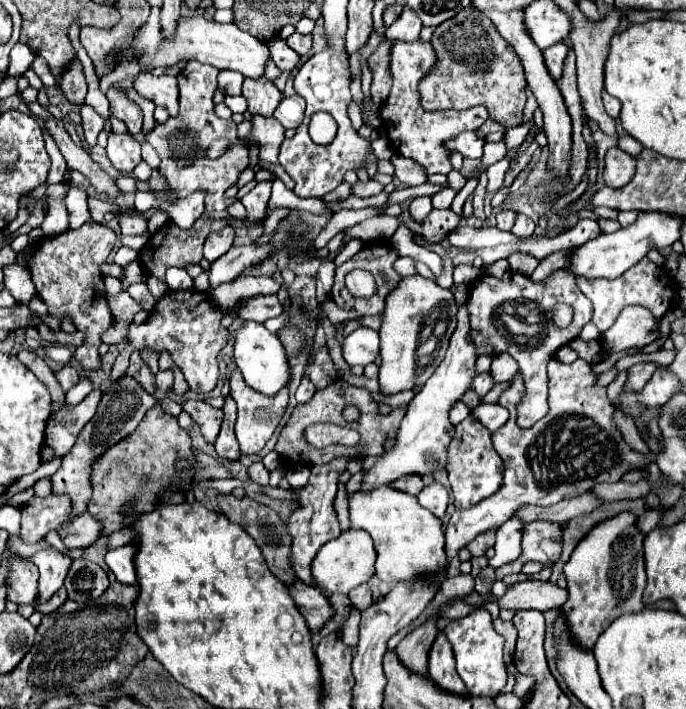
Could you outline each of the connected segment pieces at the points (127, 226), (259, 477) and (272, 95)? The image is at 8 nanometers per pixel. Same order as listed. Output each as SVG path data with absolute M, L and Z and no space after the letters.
M115 213L115 217L119 221L123 235L139 235L139 233L147 231L147 221L141 217L129 217L129 215L121 215L121 213Z
M257 461L257 463L253 463L253 465L249 467L249 477L251 477L255 483L259 483L259 485L269 485L269 471L265 469L265 465L263 465L261 461Z
M265 75L259 79L245 79L243 83L243 97L249 103L249 111L253 115L273 117L275 107L281 101L281 91L275 87L273 81L269 81Z

